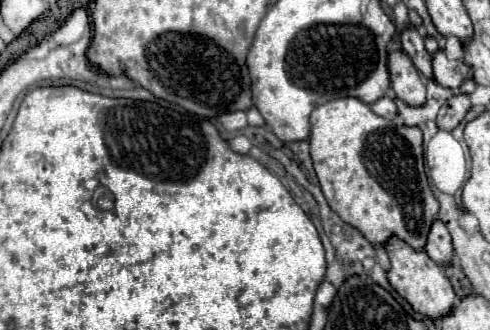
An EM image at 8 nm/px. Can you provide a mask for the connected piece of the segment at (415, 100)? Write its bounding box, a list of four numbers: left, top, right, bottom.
[389,51,425,105]

